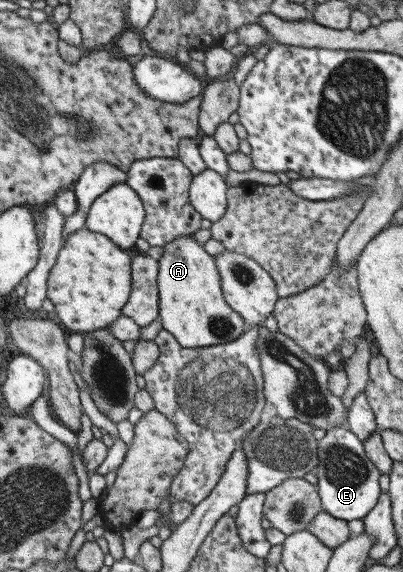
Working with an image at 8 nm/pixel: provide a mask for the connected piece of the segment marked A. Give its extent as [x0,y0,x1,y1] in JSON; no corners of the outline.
[158,234,249,349]

